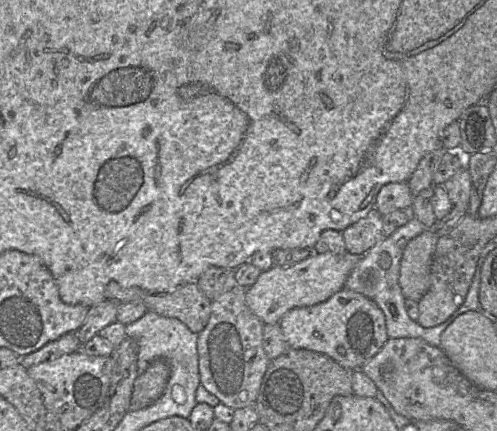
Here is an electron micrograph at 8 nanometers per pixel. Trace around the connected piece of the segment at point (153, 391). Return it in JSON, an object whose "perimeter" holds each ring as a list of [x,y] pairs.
{"perimeter":[[[166,359],[153,360],[135,380],[129,411],[140,410],[156,402],[166,389],[170,371],[170,365]]]}

